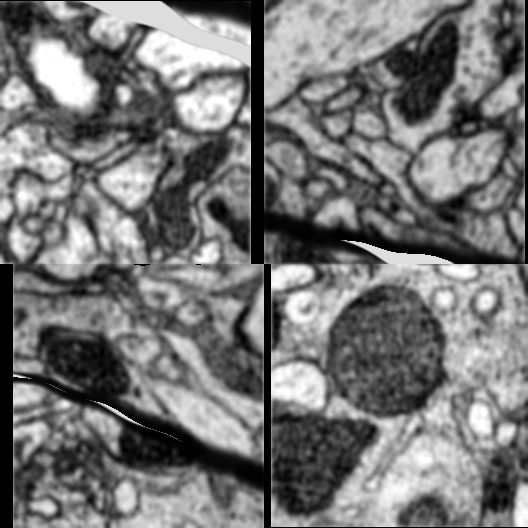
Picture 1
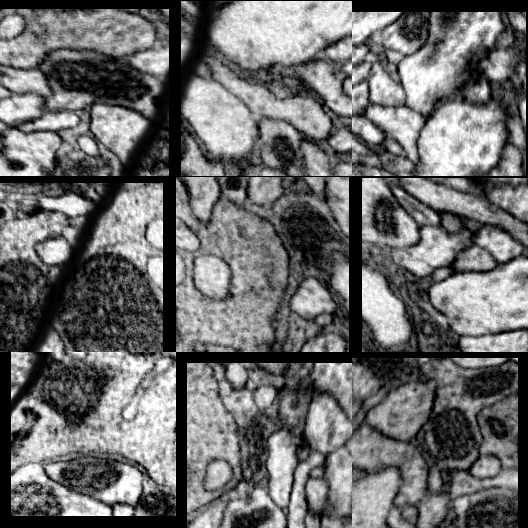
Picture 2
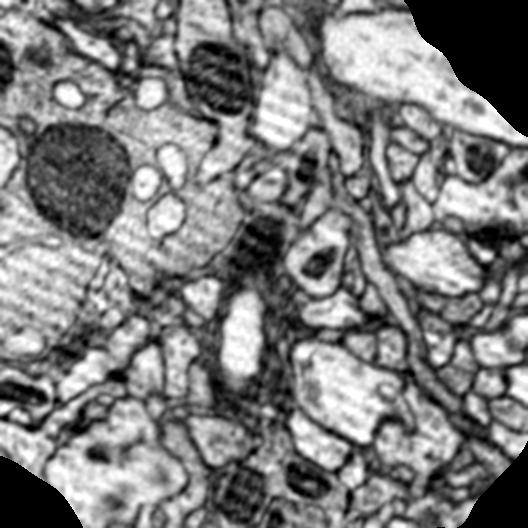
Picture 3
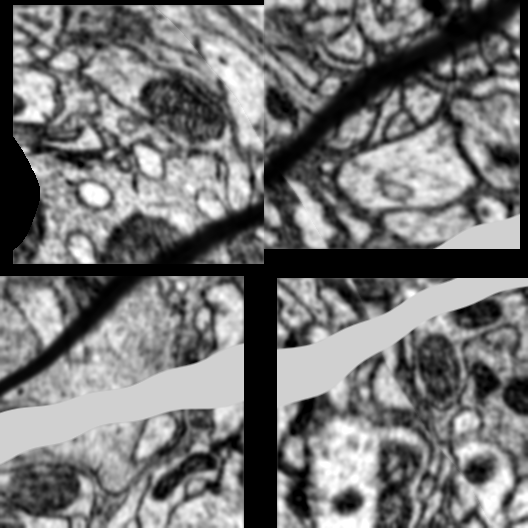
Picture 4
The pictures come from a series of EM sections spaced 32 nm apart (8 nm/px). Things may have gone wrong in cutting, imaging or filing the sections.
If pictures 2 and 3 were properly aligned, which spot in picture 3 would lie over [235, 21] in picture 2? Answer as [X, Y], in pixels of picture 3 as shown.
[354, 32]

